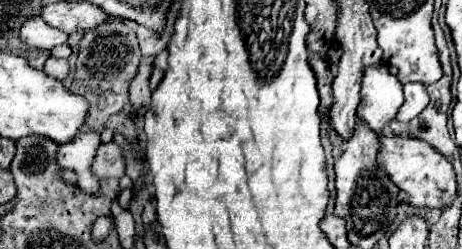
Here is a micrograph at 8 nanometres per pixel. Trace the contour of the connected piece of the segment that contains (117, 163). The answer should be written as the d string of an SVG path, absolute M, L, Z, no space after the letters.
M115 142L101 144L91 166L97 178L121 178L125 176L125 158Z

